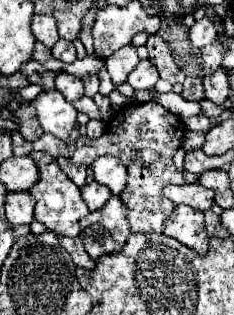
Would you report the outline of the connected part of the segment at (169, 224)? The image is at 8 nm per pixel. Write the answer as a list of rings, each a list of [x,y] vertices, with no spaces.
[[[177,205],[171,217],[165,221],[163,233],[177,239],[179,243],[191,247],[199,255],[205,255],[209,249],[209,237],[203,225],[203,213],[187,205]]]

